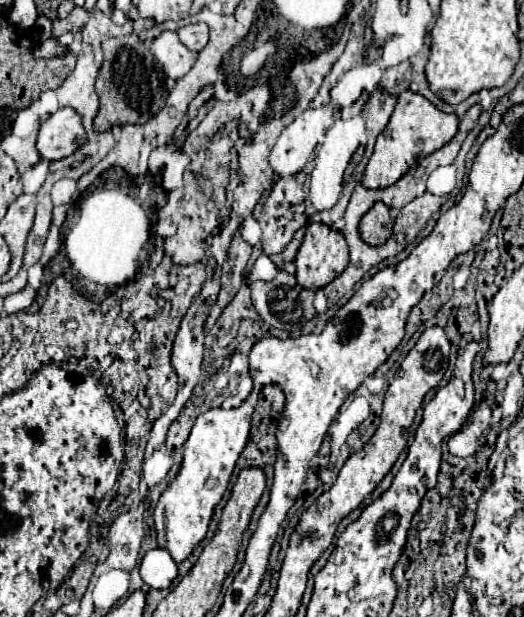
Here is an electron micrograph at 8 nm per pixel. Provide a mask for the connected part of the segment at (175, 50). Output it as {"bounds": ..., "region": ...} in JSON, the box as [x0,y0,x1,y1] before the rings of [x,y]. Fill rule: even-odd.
{"bounds":[149,31,197,79],"region":[[[163,31],[159,37],[153,39],[149,51],[161,63],[163,71],[171,79],[183,77],[195,63],[197,53],[189,51],[177,37],[175,31]]]}

